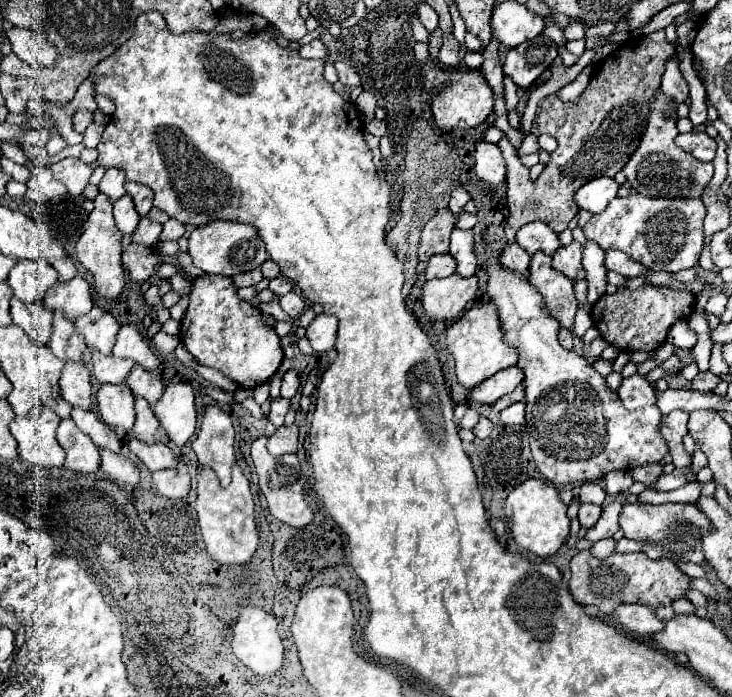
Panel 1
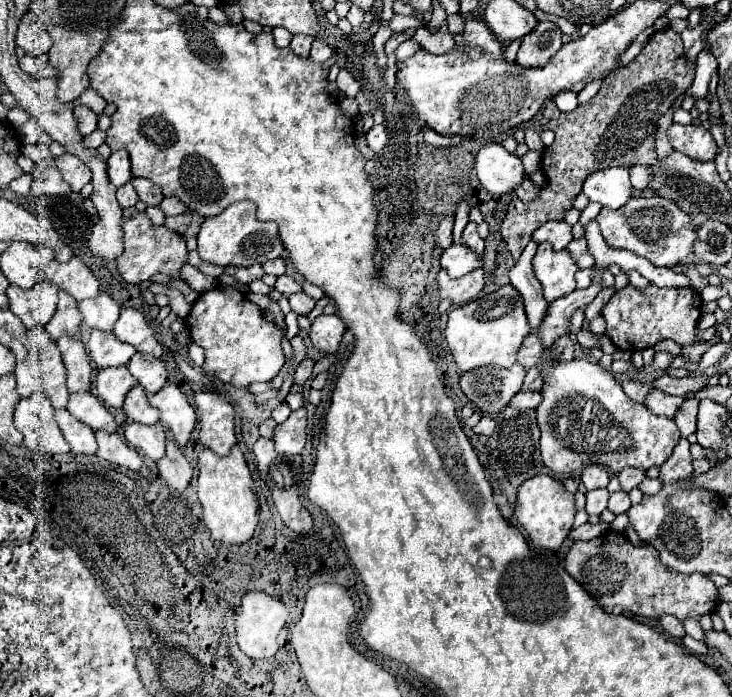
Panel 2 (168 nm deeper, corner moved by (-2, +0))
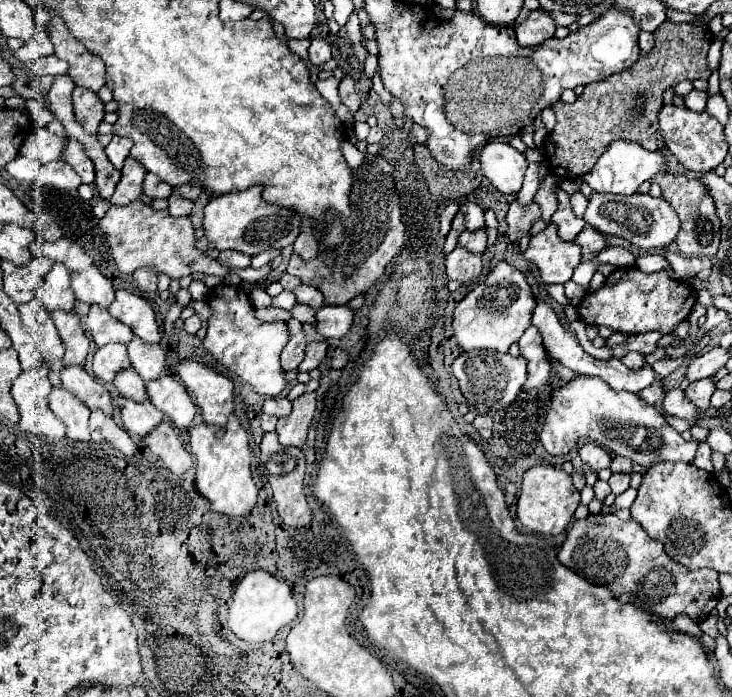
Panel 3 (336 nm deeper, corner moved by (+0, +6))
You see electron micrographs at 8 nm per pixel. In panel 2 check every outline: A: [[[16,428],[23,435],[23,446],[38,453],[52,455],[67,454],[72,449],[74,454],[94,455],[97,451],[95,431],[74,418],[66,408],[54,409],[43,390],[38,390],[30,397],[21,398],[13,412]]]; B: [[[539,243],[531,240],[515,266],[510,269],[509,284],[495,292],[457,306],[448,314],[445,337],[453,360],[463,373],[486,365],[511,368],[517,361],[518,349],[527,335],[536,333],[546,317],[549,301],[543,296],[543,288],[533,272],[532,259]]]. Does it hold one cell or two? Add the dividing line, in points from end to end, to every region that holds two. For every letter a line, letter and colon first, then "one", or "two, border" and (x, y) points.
A: two, border (55, 409), (53, 418), (71, 448)
B: two, border (509, 284), (522, 298), (524, 313), (531, 332)

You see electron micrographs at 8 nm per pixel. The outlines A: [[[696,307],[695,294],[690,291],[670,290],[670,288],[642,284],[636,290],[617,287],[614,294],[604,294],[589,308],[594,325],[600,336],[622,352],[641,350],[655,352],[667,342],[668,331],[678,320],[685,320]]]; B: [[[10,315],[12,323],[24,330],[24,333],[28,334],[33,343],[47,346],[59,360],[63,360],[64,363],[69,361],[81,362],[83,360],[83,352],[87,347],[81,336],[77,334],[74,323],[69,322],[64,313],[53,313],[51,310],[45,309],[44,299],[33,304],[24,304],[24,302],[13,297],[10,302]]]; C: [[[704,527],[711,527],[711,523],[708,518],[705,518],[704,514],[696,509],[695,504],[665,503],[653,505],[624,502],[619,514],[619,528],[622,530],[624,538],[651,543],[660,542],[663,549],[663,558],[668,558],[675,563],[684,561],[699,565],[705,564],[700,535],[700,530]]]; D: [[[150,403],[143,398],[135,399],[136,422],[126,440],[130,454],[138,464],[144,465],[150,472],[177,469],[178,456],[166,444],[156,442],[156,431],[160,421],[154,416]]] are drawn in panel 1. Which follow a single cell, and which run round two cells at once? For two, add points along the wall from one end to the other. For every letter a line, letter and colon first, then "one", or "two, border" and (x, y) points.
A: one
B: two, border (53, 313), (51, 336), (46, 342), (47, 345)
C: one
D: two, border (130, 437), (135, 437), (149, 444), (157, 443)

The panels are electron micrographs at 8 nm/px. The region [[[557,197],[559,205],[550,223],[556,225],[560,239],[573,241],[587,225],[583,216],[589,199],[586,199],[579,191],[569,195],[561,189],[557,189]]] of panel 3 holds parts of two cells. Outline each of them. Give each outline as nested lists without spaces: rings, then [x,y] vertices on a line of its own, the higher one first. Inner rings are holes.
[[[557,189],[557,197],[559,205],[552,215],[550,223],[556,225],[560,239],[573,241],[587,223],[572,211],[569,194],[566,194],[564,190]]]
[[[578,191],[575,194],[570,195],[570,203],[574,214],[580,218],[583,218],[589,203],[589,199],[586,199],[581,192]]]

